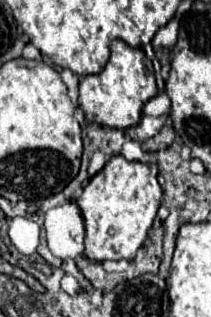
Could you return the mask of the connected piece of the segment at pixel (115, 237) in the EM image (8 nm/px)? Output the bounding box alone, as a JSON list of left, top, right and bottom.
[73,155,161,263]

